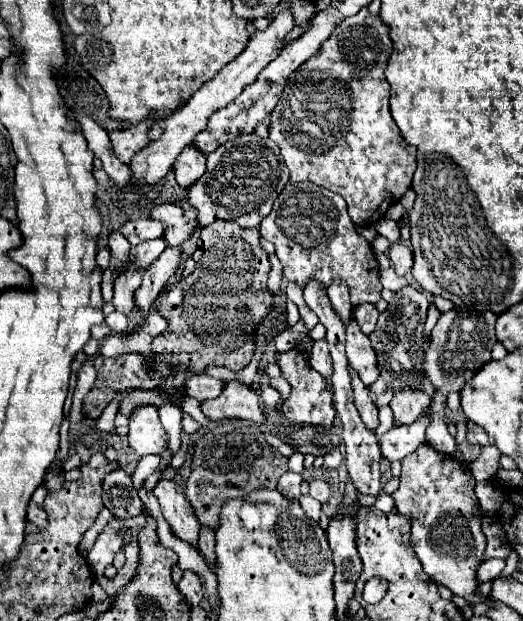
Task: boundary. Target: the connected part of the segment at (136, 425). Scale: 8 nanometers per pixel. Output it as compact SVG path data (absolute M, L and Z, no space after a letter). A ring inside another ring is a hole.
M141 406L133 412L127 440L129 440L129 448L133 448L139 456L157 454L161 458L157 470L144 482L146 490L152 490L159 482L163 468L167 468L171 462L169 436L159 422L159 414L155 406Z

